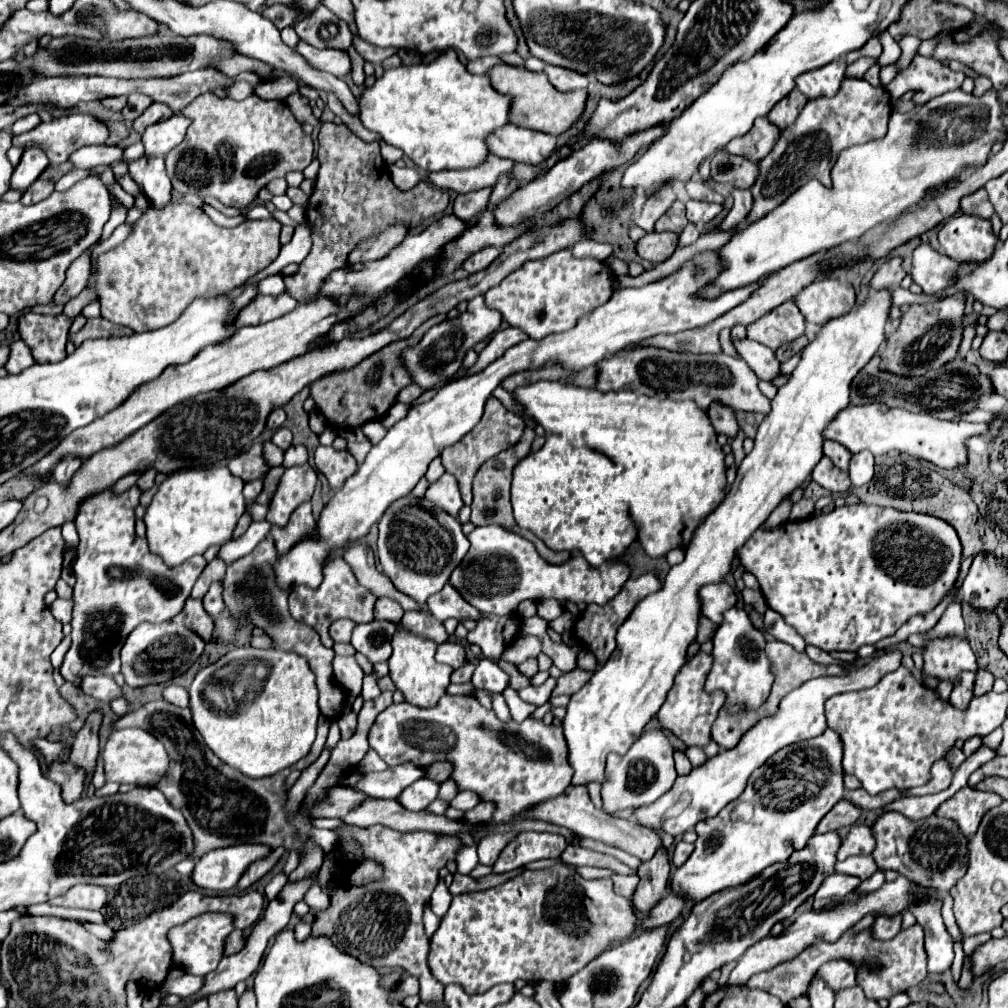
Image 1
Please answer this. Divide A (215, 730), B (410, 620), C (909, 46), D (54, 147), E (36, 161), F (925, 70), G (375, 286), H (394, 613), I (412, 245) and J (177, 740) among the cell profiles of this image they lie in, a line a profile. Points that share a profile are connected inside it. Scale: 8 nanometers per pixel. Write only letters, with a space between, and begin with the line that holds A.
A
B
C
D
E
F
G I
H
J

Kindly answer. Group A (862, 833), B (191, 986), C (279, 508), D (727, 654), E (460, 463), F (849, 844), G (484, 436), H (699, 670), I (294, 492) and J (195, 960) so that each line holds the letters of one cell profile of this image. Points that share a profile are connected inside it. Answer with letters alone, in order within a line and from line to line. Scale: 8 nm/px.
A F
B
C I
D
E G
H
J

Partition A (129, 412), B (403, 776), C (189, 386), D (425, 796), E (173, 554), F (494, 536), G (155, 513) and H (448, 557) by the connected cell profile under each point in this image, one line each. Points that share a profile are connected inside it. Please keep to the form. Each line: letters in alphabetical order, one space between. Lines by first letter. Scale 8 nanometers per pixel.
A C
B
D
E G
F
H

